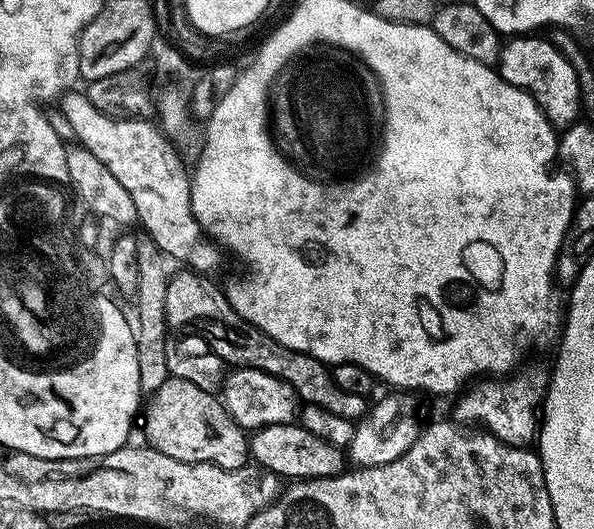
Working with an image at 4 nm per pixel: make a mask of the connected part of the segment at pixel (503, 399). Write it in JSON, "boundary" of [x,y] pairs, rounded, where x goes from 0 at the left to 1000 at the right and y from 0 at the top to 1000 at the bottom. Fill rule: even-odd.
{"boundary":[[[867,711],[813,716],[795,726],[771,752],[774,758],[766,766],[764,794],[786,807],[811,807],[840,834],[859,841],[892,843],[904,826],[904,775],[918,749],[918,720],[907,713]]]}

